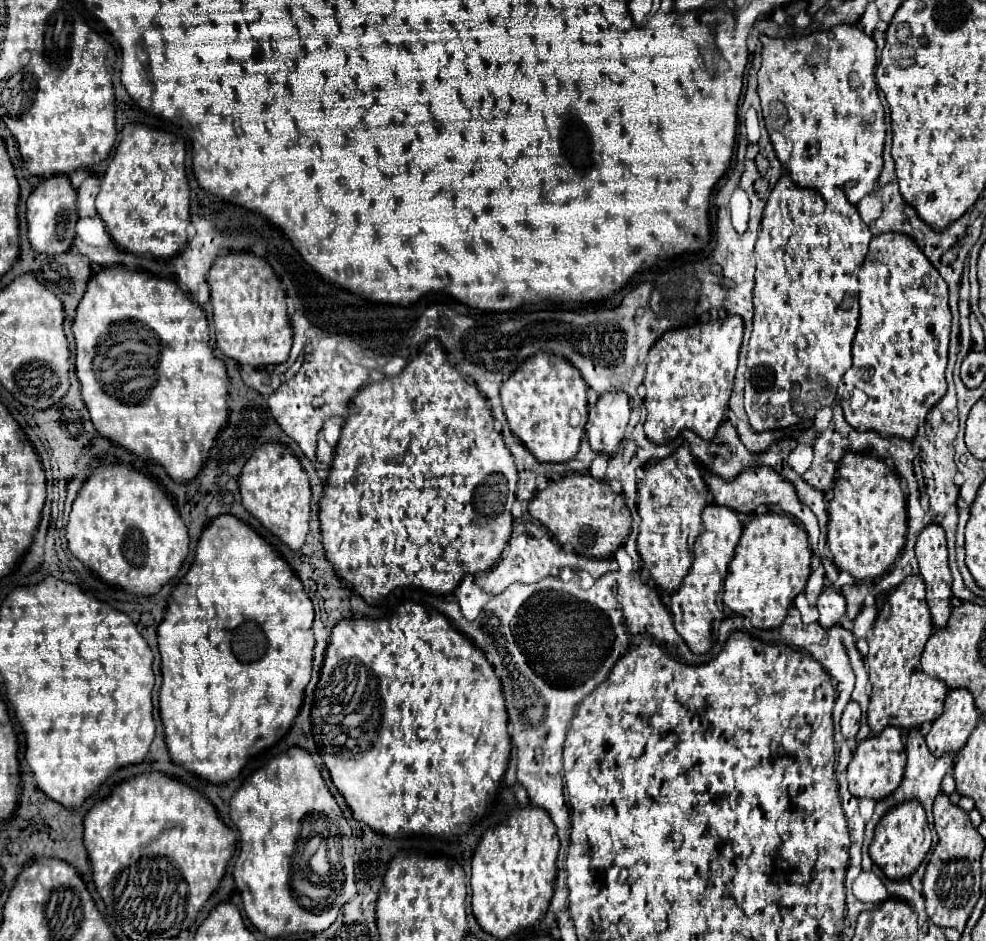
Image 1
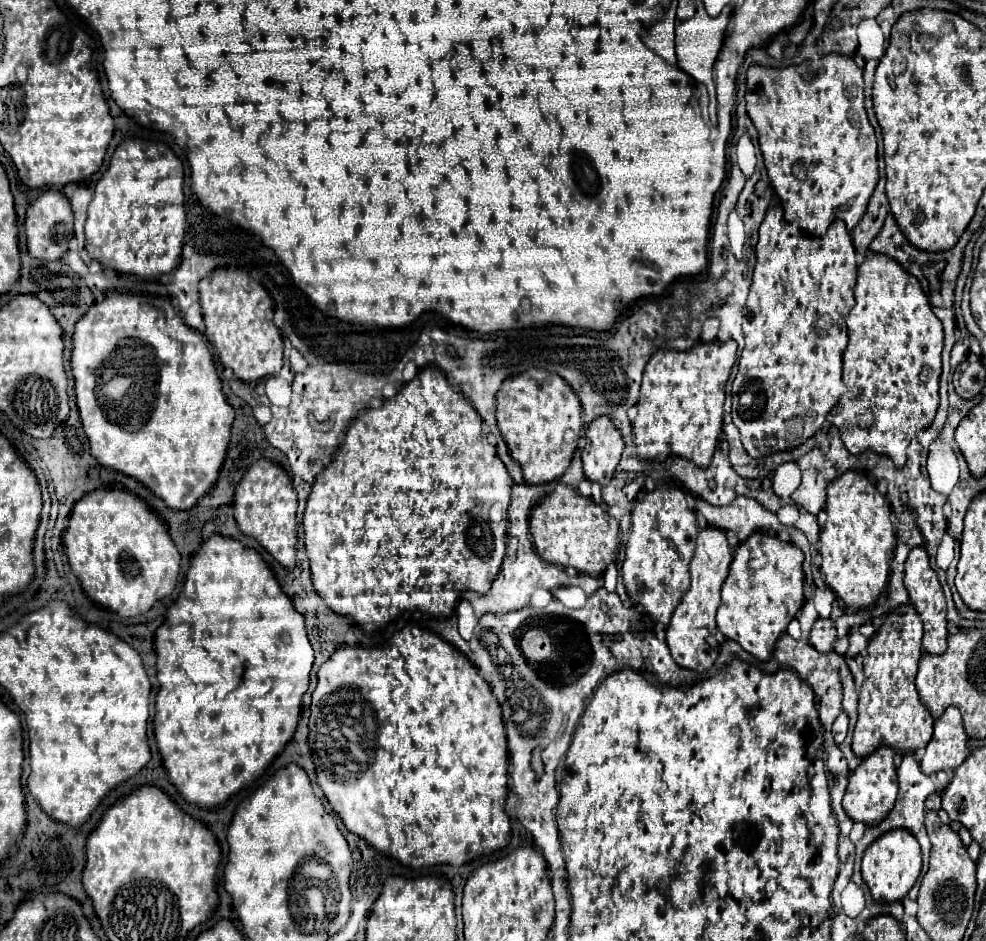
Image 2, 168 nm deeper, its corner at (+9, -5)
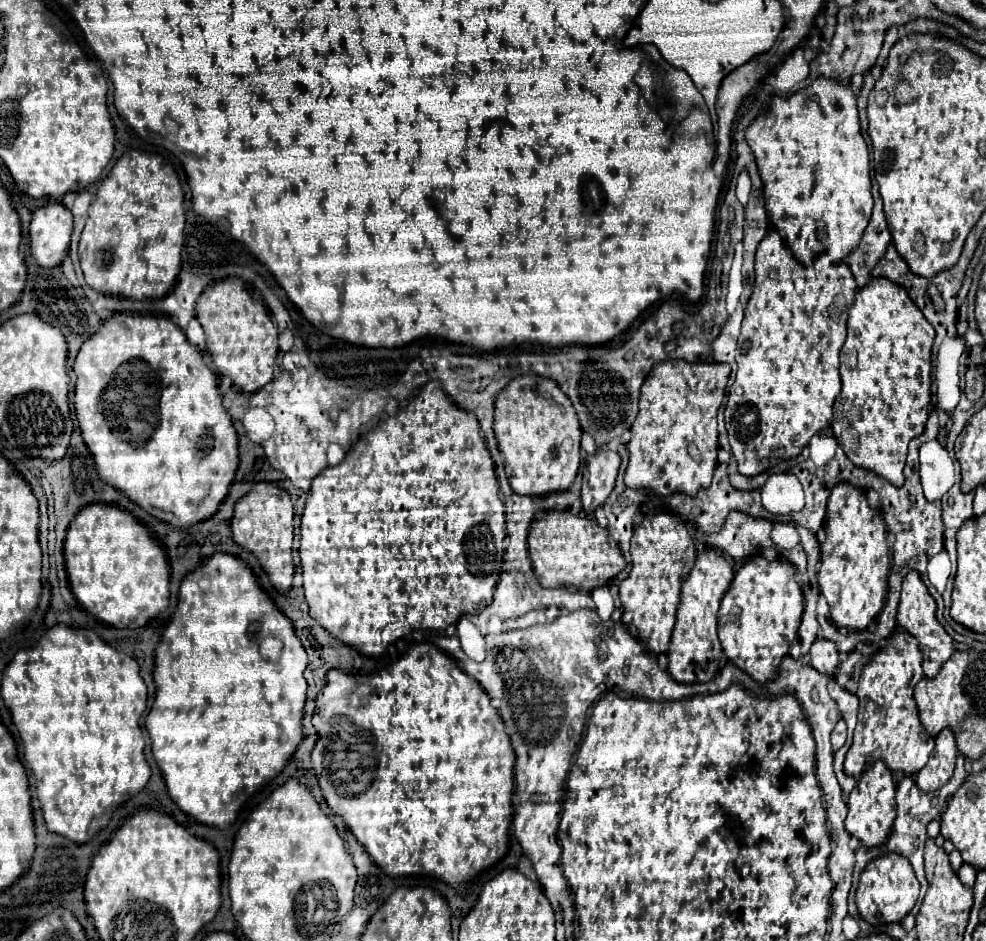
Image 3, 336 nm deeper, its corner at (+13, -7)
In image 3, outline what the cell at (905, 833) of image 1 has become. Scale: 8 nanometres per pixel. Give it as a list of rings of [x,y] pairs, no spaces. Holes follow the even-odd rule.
[[[884,854],[866,864],[860,874],[860,884],[856,890],[858,914],[872,922],[900,922],[916,904],[920,892],[920,884],[914,876],[912,864],[902,854]]]

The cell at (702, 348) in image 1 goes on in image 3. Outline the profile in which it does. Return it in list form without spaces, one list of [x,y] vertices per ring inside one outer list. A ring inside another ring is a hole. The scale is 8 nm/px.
[[[658,362],[652,366],[650,374],[642,384],[640,394],[640,410],[632,424],[632,438],[628,442],[630,462],[626,468],[624,482],[630,488],[652,488],[660,496],[668,496],[672,492],[696,494],[700,488],[710,486],[712,472],[718,452],[718,430],[716,430],[716,414],[726,396],[726,384],[730,376],[730,366],[720,362]]]

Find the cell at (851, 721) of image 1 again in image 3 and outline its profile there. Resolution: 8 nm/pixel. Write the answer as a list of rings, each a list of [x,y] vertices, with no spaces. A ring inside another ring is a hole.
[[[838,720],[836,728],[832,732],[832,748],[838,750],[838,748],[844,746],[844,742],[846,742],[846,722],[844,720]]]

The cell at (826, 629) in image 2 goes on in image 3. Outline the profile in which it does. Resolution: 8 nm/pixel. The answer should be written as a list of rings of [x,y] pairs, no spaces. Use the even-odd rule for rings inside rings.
[[[818,638],[810,648],[810,664],[824,674],[836,674],[836,668],[840,664],[838,660],[838,648],[834,642],[826,638]]]

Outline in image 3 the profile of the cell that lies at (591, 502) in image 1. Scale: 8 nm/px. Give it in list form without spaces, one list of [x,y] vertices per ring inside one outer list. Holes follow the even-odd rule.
[[[548,510],[548,518],[536,520],[528,532],[528,552],[534,574],[544,588],[576,586],[586,592],[610,582],[626,566],[618,542],[610,538],[608,528],[600,528],[594,518],[572,514],[570,510]]]

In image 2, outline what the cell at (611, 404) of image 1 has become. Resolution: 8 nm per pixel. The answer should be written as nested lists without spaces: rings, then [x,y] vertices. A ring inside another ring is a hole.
[[[608,418],[594,420],[588,426],[586,444],[582,450],[584,476],[590,482],[598,482],[602,488],[608,486],[622,458],[622,450],[624,442],[614,422]]]

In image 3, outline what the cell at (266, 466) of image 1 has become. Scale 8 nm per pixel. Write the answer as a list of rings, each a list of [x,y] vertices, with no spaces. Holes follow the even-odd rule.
[[[256,482],[252,490],[236,502],[234,516],[230,520],[234,540],[260,560],[262,568],[270,576],[270,582],[280,592],[286,592],[292,586],[292,576],[294,576],[292,518],[294,518],[294,510],[292,510],[290,494],[284,488],[280,488],[276,482]]]

